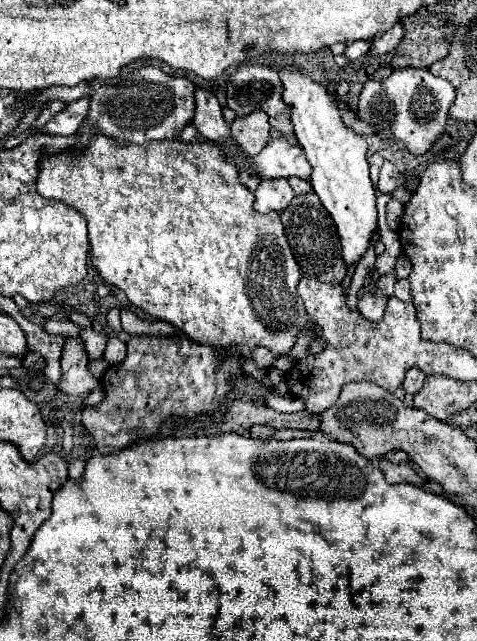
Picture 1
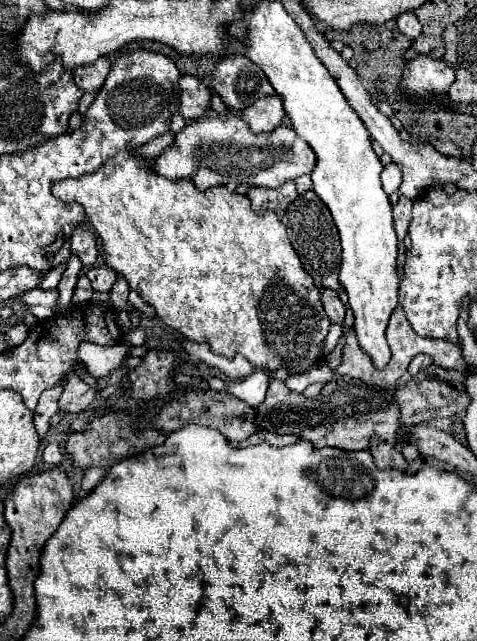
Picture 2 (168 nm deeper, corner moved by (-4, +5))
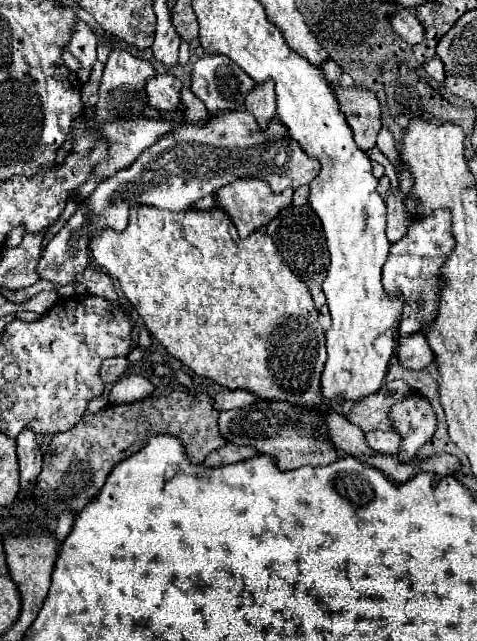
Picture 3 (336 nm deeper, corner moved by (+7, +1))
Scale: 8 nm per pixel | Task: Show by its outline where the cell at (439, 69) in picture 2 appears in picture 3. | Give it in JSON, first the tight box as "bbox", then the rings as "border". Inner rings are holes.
{"bbox":[424,58,444,84],"border":[[[434,58],[434,60],[428,60],[426,64],[424,64],[424,70],[438,82],[438,84],[442,84],[444,82],[444,68],[442,68],[442,62],[438,60],[438,58]]]}

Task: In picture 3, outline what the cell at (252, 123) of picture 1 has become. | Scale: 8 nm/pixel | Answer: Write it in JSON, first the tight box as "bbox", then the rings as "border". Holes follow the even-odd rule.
{"bbox":[244,82,276,130],"border":[[[266,82],[260,86],[254,86],[254,90],[246,96],[244,102],[246,110],[256,118],[258,128],[266,130],[268,122],[276,114],[276,96],[274,96],[274,82]]]}

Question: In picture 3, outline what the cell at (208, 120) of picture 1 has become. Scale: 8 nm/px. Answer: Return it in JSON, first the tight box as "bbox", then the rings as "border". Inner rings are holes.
{"bbox":[146,74,182,112],"border":[[[160,74],[146,84],[148,102],[160,112],[176,112],[180,106],[182,82],[172,74]]]}

